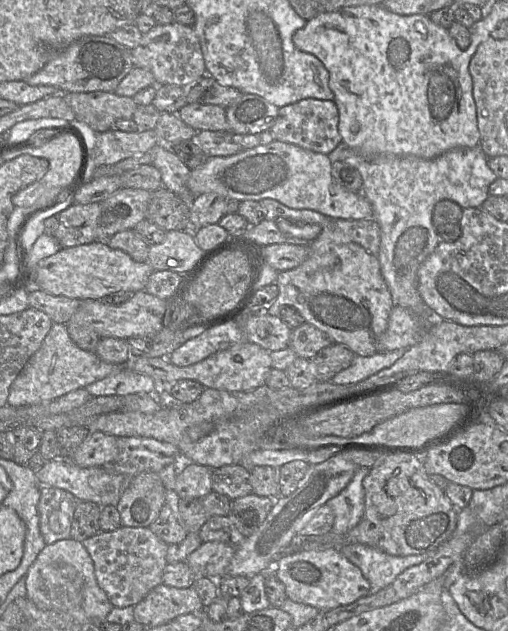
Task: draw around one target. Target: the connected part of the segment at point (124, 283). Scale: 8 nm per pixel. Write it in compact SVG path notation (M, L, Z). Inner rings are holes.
M96 240L62 248L40 260L26 273L29 289L38 288L52 295L79 300L100 300L119 291L135 293L144 290L153 269L148 262L136 262L126 252L111 248L106 241Z

